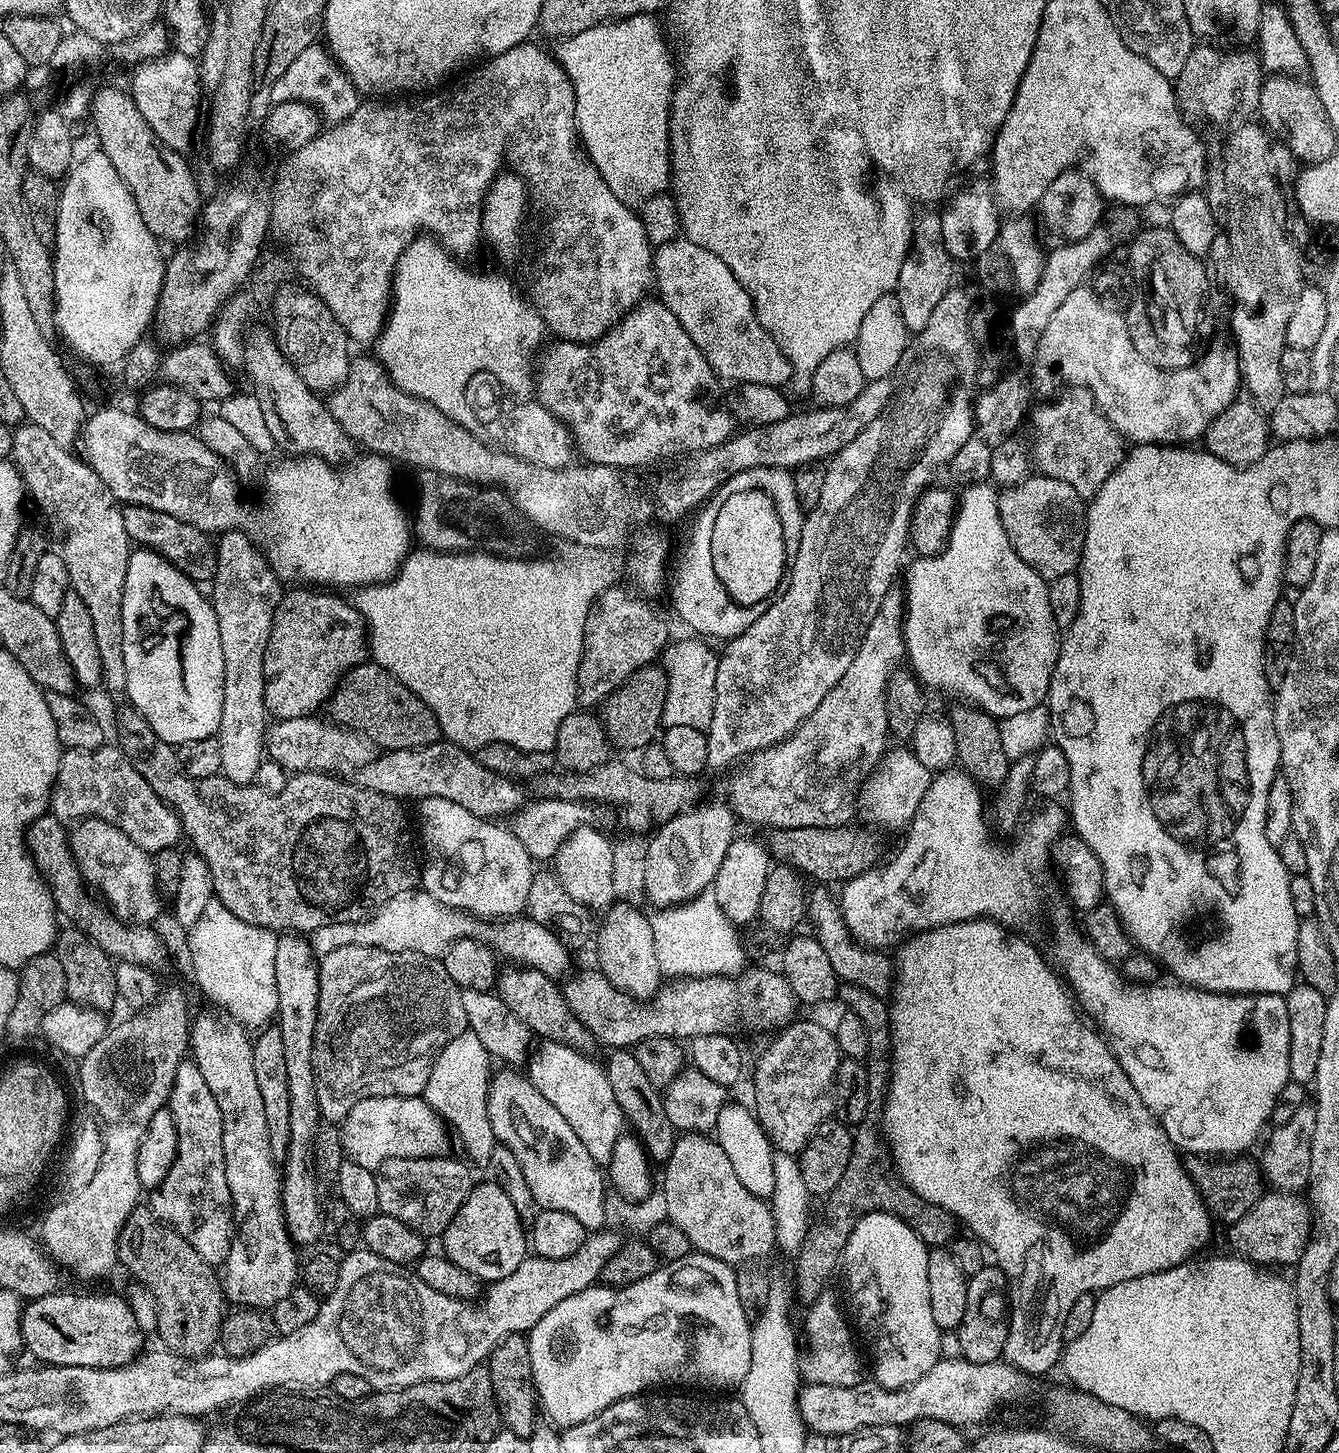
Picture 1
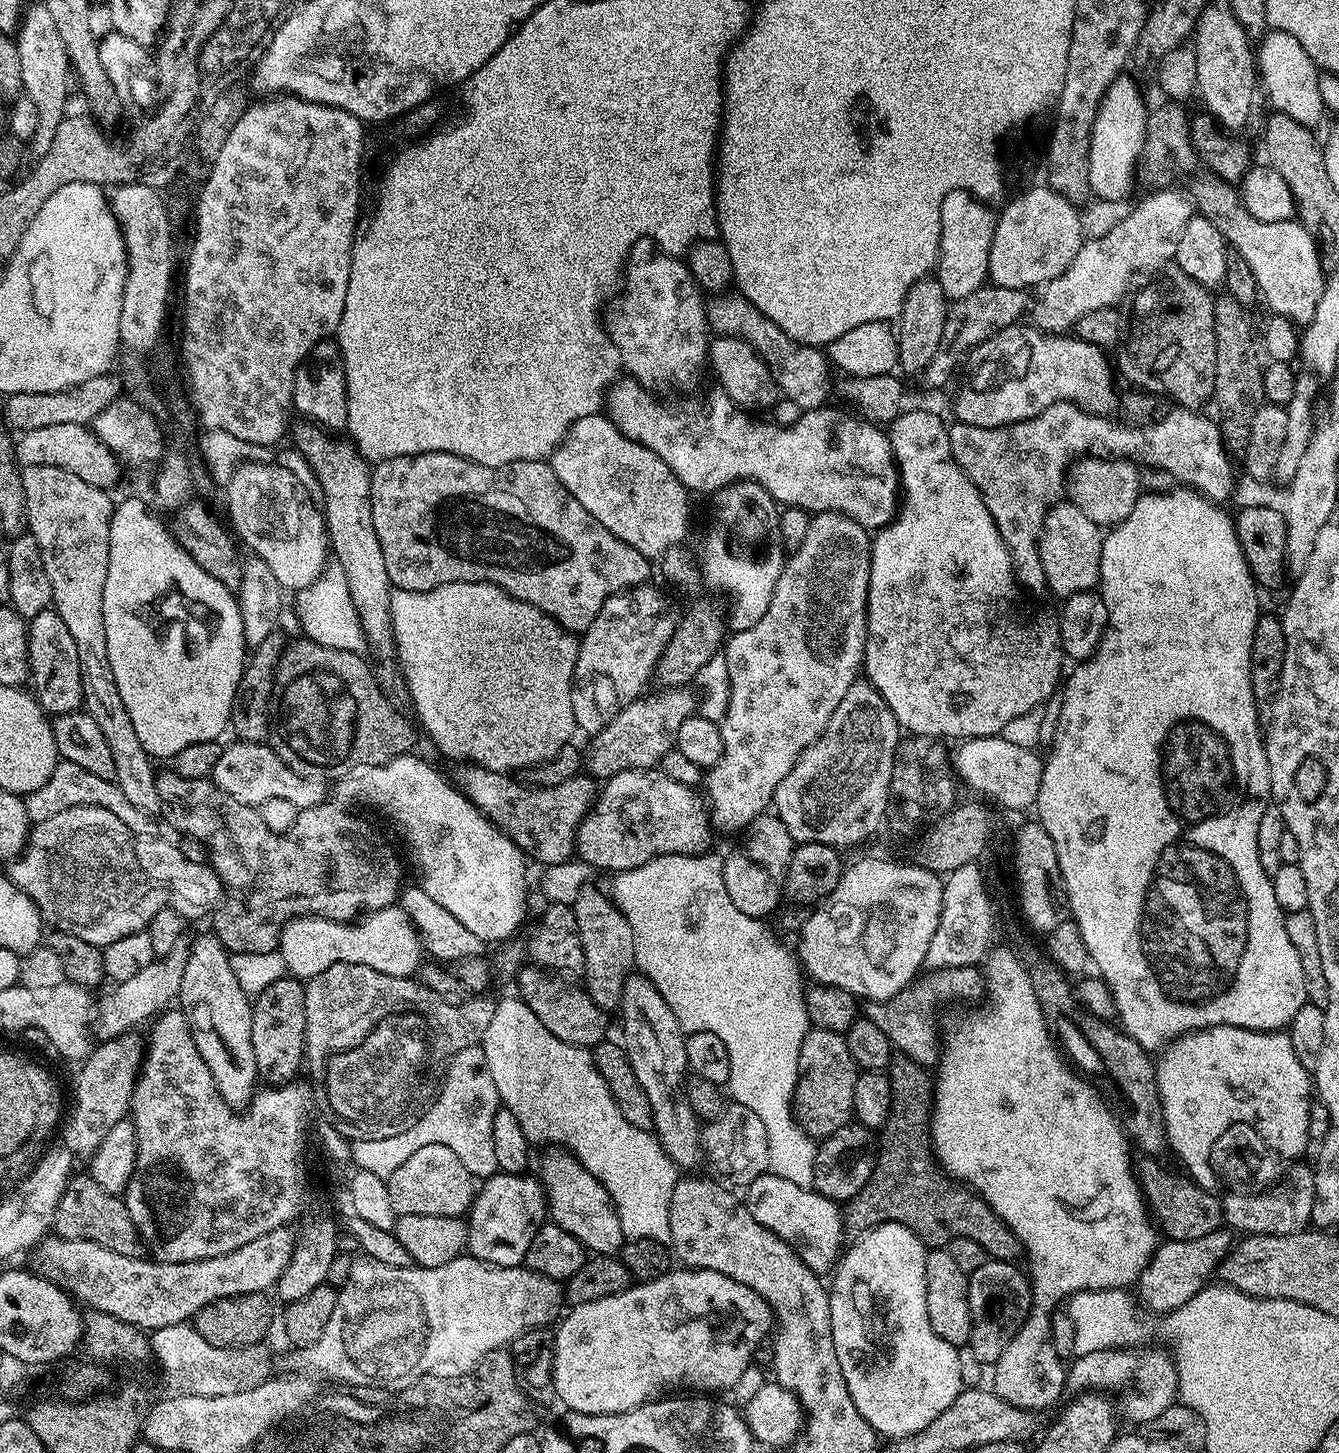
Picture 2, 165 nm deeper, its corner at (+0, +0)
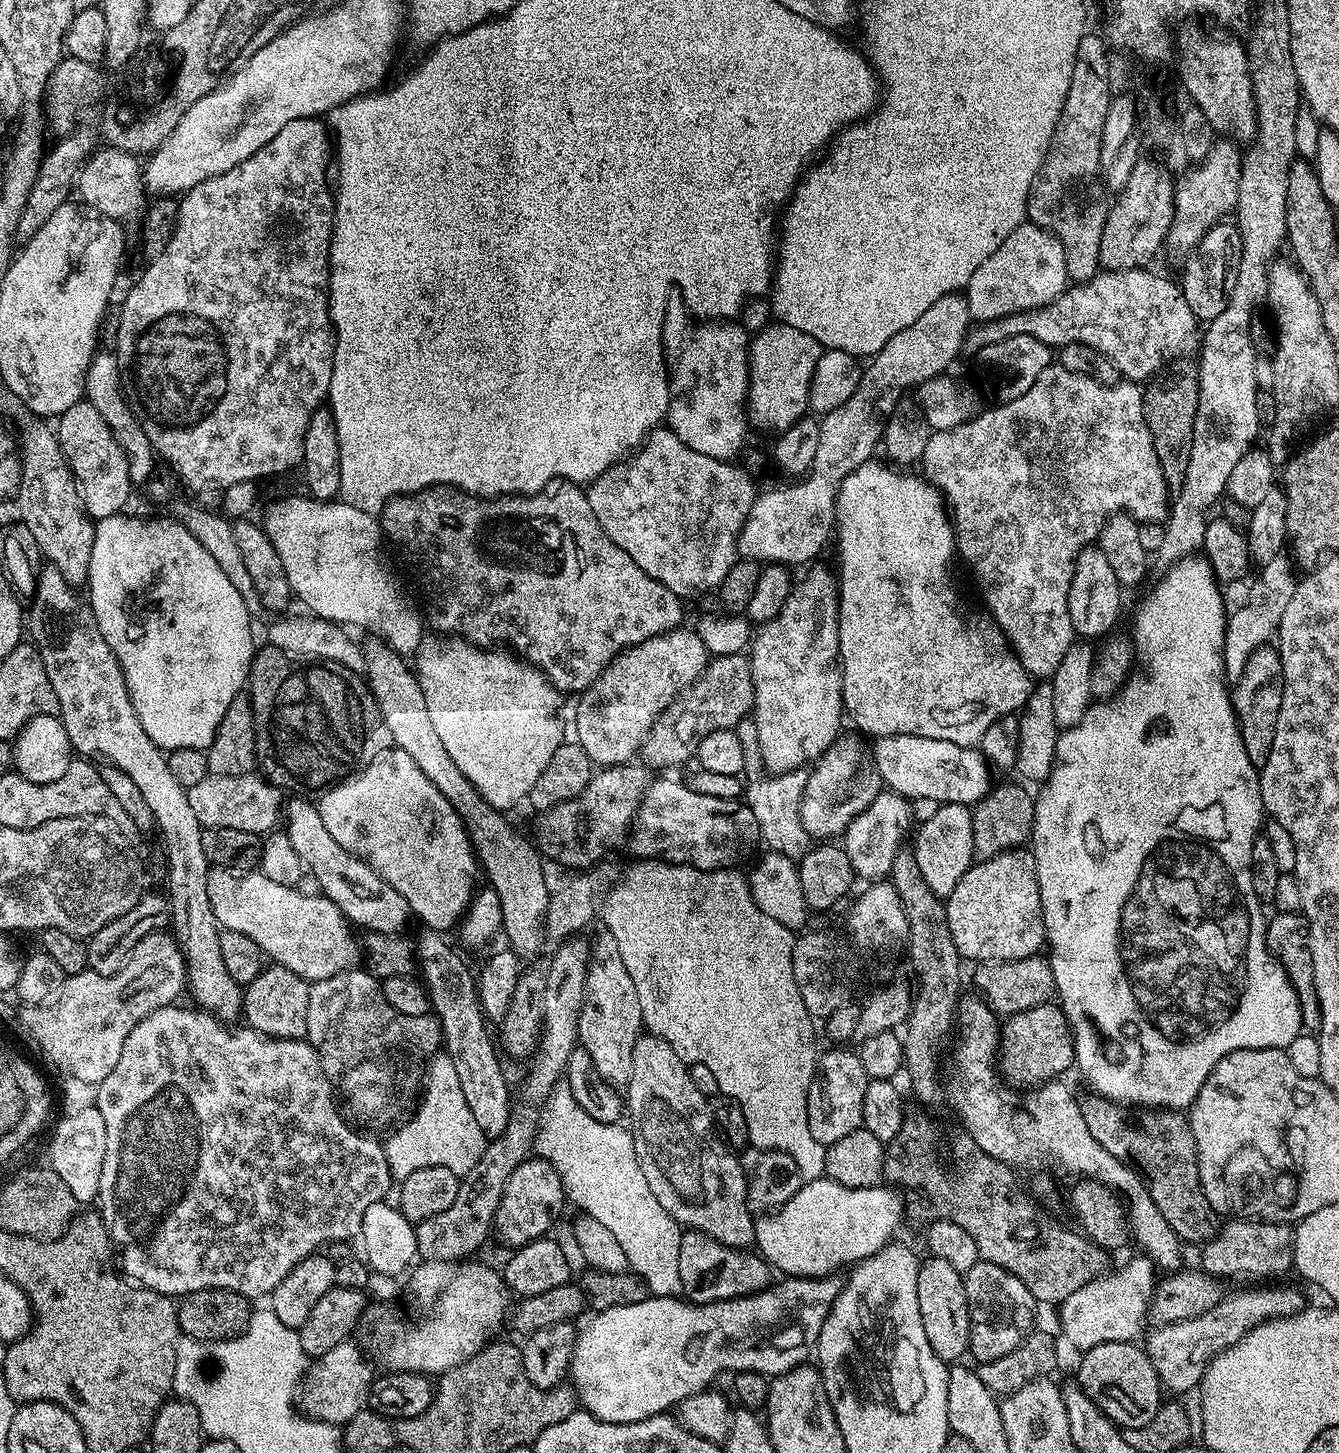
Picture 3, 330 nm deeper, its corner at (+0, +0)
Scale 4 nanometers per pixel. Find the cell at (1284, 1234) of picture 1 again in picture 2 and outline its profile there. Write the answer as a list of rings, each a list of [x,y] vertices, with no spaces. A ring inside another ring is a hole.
[[[1228,1230],[1211,1232],[1202,1238],[1193,1240],[1170,1240],[1165,1239],[1157,1247],[1152,1261],[1144,1267],[1144,1273],[1140,1275],[1138,1289],[1140,1288],[1139,1299],[1157,1308],[1161,1314],[1167,1314],[1181,1308],[1194,1294],[1205,1287],[1208,1275],[1215,1273],[1225,1256],[1234,1247],[1233,1233]]]

